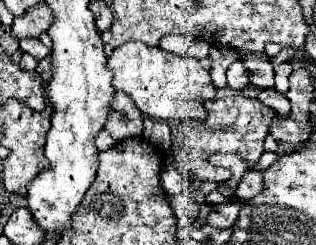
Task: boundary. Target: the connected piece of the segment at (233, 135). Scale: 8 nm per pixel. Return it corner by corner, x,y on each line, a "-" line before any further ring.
242,94
208,100
204,106
208,110
208,116
200,124
192,124
190,120
186,120
172,126
174,128
172,152
174,152
174,166
178,168
178,172
194,180
216,180
216,182
228,180
230,178
228,168
206,168
206,158
210,158
216,152
232,152
240,156
248,166
258,164
260,154
264,152
266,132
276,112
266,104
262,104
260,100

